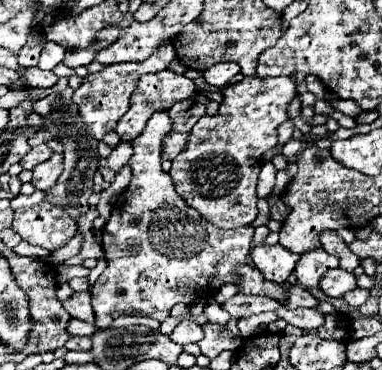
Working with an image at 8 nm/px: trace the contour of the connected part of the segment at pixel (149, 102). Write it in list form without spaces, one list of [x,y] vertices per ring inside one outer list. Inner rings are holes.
[[[163,70],[163,72],[159,72],[159,74],[145,74],[143,78],[139,78],[137,88],[135,88],[135,92],[131,94],[131,106],[129,106],[127,114],[117,122],[115,132],[119,134],[119,138],[121,138],[123,142],[135,140],[135,138],[143,132],[143,128],[145,128],[147,120],[151,118],[151,114],[155,114],[155,112],[159,112],[159,110],[169,110],[175,102],[179,102],[179,100],[183,100],[183,98],[191,98],[193,92],[195,92],[193,80],[189,80],[189,78],[185,78],[185,76],[179,76],[179,74],[173,74],[173,72],[169,72],[169,70]]]

